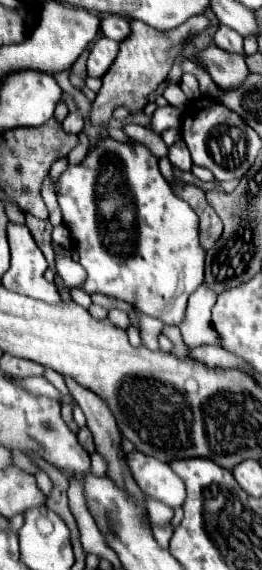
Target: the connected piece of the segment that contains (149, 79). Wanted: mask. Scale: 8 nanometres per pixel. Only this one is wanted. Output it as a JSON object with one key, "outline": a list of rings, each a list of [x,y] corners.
{"outline":[[[193,16],[191,20],[183,22],[183,26],[173,28],[171,32],[153,32],[153,28],[143,24],[141,20],[131,20],[131,36],[121,42],[121,52],[113,62],[113,66],[109,68],[109,72],[103,76],[103,86],[91,104],[91,110],[89,110],[91,124],[99,128],[107,126],[113,116],[113,110],[119,106],[127,108],[129,114],[143,110],[145,104],[149,102],[149,94],[167,78],[167,72],[175,62],[175,56],[179,54],[181,44],[191,34],[197,34],[207,26],[209,26],[209,20],[205,16]]]}

